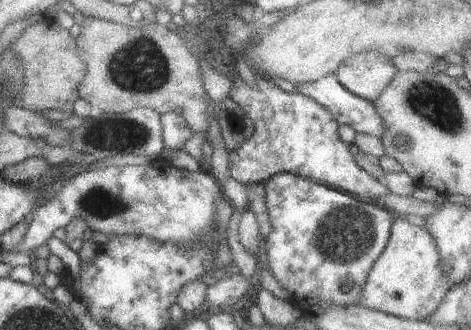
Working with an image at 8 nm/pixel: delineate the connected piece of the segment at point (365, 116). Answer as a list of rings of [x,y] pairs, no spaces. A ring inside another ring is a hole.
[[[335,74],[324,76],[322,79],[316,80],[316,82],[298,84],[295,88],[296,92],[310,97],[320,104],[320,106],[326,107],[326,110],[334,116],[334,120],[337,120],[339,125],[346,124],[346,126],[350,126],[355,132],[364,132],[364,134],[370,134],[376,137],[380,137],[380,134],[382,134],[384,124],[382,124],[382,119],[378,114],[378,110],[375,109],[376,106],[374,106],[373,101],[354,96],[354,94],[348,92],[338,82]]]

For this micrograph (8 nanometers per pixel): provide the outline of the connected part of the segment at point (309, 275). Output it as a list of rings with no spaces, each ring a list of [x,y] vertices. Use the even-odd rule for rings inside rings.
[[[290,173],[271,176],[264,183],[264,204],[272,230],[261,240],[262,261],[290,294],[291,301],[301,309],[314,303],[325,306],[355,305],[370,269],[388,244],[390,228],[396,216],[376,203],[357,200],[347,192]],[[344,280],[352,282],[352,288],[345,292],[342,290]]]

